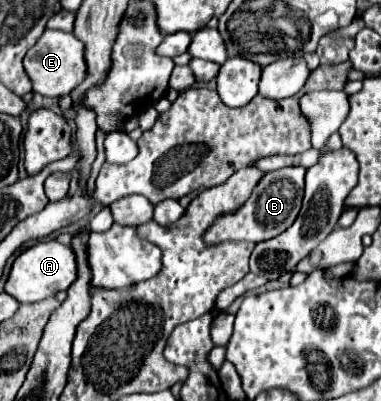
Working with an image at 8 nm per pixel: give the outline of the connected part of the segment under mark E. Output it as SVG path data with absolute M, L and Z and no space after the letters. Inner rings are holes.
M46 30L36 46L32 46L24 56L26 74L32 80L32 90L42 96L64 96L70 94L82 80L86 72L84 62L84 46L74 34L66 34L60 30Z

